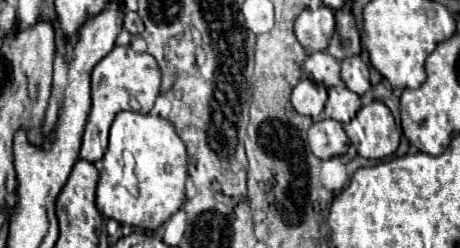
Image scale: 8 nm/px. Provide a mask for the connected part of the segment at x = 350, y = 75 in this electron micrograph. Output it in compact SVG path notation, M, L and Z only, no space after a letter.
M360 55L354 57L346 57L342 61L342 81L348 85L348 89L352 89L358 95L364 95L366 91L370 91L370 79L368 79L368 67L366 63L360 59Z

